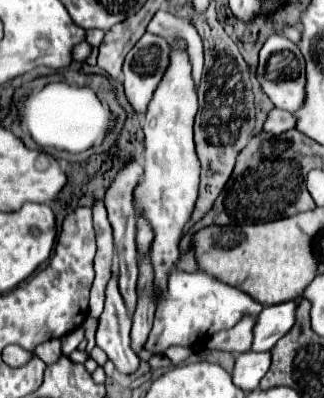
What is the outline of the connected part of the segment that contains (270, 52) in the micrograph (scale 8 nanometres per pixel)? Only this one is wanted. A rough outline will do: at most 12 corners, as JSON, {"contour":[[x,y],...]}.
{"contour":[[279,33],[259,51],[257,81],[275,107],[303,105],[305,59]]}

